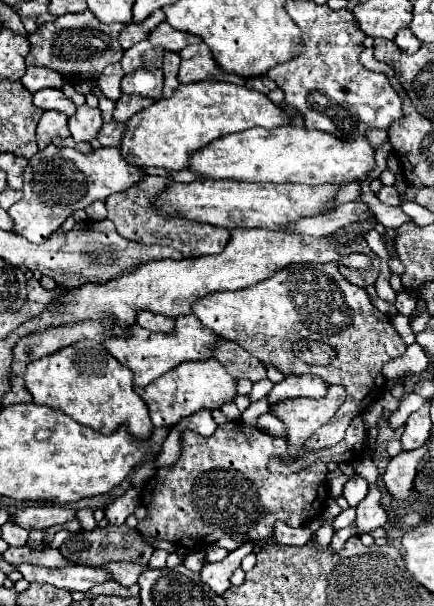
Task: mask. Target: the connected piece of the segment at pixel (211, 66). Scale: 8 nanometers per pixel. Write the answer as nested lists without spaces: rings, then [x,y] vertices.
[[[207,44],[187,46],[179,52],[179,56],[181,56],[181,70],[179,70],[179,82],[181,84],[201,82],[201,80],[225,80],[225,82],[233,82],[233,84],[243,84],[245,82],[237,74],[223,72],[215,64]]]

